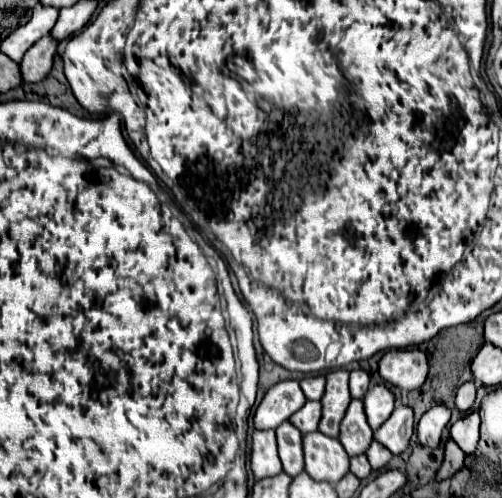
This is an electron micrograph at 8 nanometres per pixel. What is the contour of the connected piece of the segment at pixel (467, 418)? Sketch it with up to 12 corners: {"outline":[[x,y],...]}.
{"outline":[[464,415],[450,429],[452,441],[472,455],[478,445],[480,417]]}

